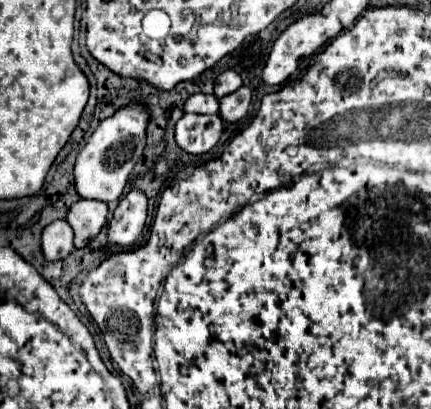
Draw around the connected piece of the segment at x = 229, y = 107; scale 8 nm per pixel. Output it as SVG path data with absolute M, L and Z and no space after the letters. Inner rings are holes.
M240 86L236 92L232 92L226 98L220 98L220 116L226 122L238 122L246 116L248 106L250 106L250 88L248 86Z

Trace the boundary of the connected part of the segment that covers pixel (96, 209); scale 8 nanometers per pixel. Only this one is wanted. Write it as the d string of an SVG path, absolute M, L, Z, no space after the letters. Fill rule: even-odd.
M82 198L76 204L72 204L66 220L70 222L70 226L74 230L76 248L86 246L102 230L102 226L106 224L106 216L108 216L106 202Z

